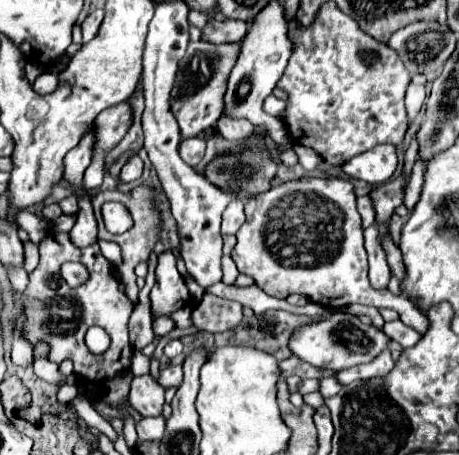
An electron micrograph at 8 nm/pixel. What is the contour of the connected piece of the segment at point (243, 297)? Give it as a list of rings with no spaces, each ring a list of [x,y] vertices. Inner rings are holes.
[[[238,275],[236,285],[226,285],[226,283],[216,283],[210,289],[206,289],[212,295],[218,297],[226,297],[226,299],[234,299],[238,303],[242,303],[244,307],[250,307],[254,313],[264,313],[268,309],[286,309],[290,313],[294,313],[296,307],[288,305],[284,299],[276,299],[266,295],[258,285],[254,285],[254,279],[248,275]],[[240,285],[240,287],[236,287]],[[252,285],[252,287],[246,287]]]

